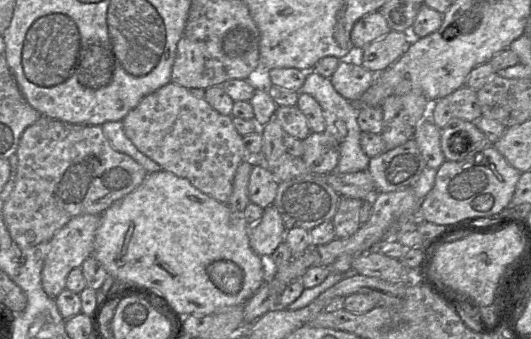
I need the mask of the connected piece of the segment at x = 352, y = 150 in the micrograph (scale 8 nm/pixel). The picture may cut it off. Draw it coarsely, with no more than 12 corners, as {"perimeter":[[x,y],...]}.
{"perimeter":[[315,71],[300,93],[319,103],[324,132],[339,143],[333,172],[366,171],[359,106]]}

